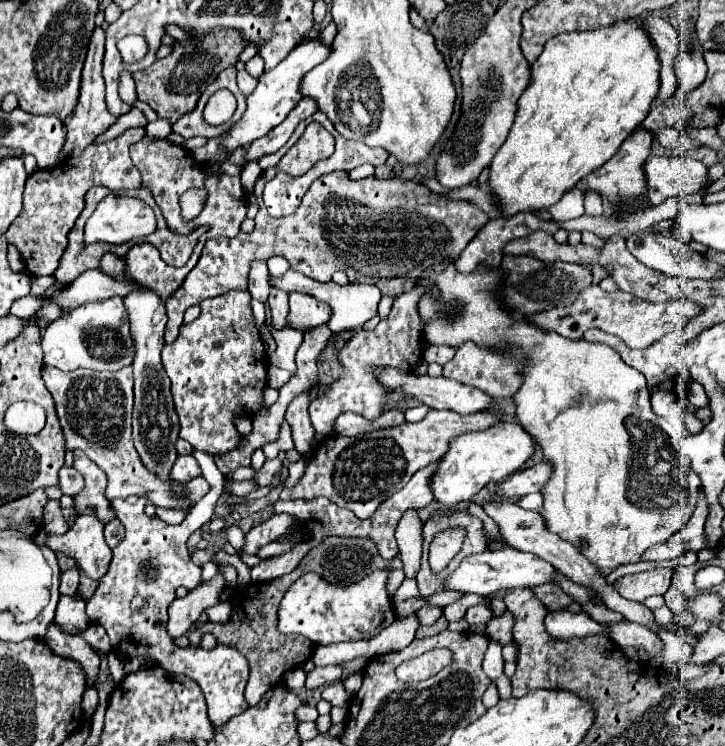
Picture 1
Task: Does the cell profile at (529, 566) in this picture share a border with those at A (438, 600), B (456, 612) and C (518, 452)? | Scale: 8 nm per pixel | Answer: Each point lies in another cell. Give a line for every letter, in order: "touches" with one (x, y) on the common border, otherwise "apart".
A: touches (453, 590)
B: touches (476, 594)
C: apart

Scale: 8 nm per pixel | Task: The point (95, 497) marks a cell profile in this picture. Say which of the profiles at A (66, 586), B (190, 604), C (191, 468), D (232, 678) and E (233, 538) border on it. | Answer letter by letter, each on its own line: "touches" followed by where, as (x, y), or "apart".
A: apart
B: apart
C: apart
D: touches (113, 508)
E: apart

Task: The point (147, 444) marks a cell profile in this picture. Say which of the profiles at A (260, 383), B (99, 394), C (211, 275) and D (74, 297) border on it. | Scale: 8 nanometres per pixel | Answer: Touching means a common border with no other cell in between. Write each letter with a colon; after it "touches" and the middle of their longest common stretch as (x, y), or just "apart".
A: touches (170, 390)
B: touches (131, 433)
C: touches (166, 322)
D: touches (136, 291)

